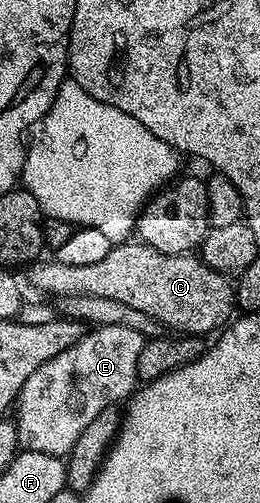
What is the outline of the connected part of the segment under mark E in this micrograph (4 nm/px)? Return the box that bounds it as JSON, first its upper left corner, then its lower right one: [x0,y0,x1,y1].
[16,326,147,456]

